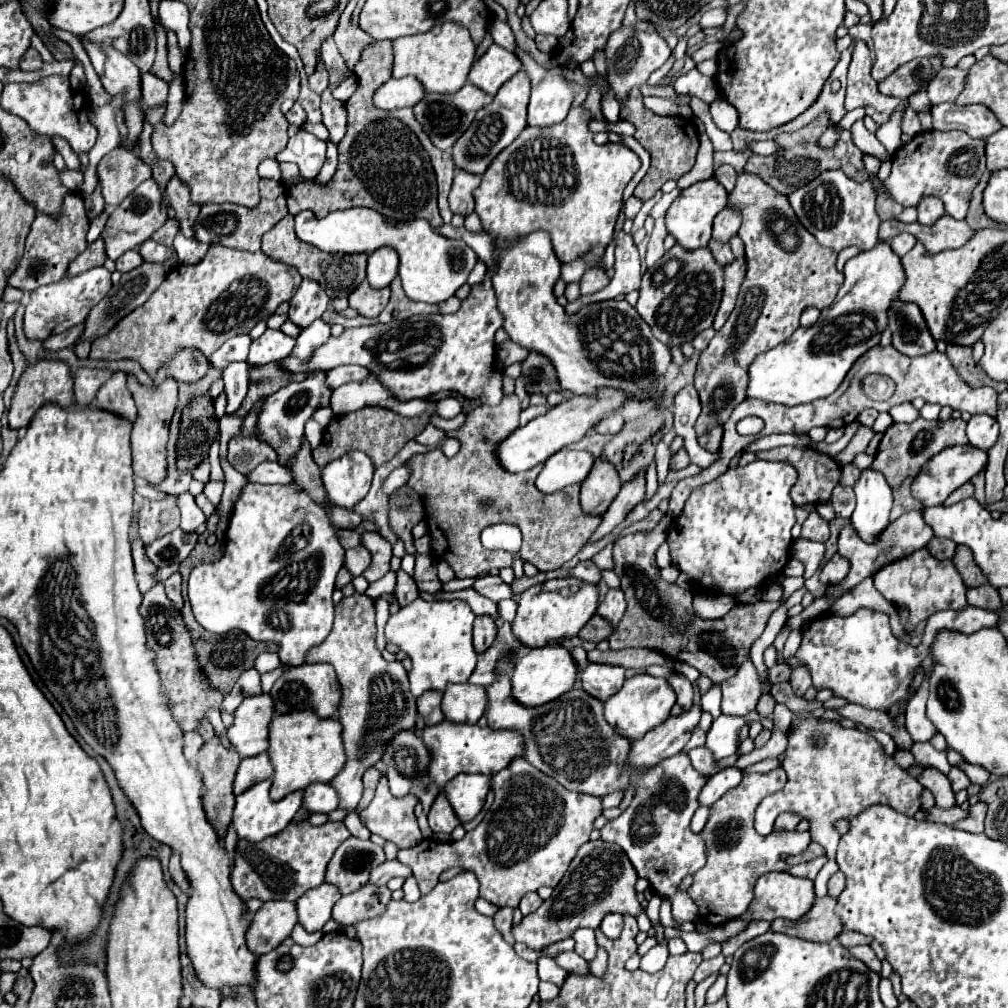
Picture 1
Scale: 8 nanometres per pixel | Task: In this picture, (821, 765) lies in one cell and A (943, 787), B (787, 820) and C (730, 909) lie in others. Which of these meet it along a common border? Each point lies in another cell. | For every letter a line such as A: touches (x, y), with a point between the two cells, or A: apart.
A: touches (920, 783)
B: touches (786, 812)
C: touches (760, 802)

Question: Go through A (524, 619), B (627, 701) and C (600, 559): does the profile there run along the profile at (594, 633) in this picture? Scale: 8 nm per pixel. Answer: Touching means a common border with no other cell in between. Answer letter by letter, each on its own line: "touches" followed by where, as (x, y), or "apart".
A: touches (585, 624)
B: apart
C: apart

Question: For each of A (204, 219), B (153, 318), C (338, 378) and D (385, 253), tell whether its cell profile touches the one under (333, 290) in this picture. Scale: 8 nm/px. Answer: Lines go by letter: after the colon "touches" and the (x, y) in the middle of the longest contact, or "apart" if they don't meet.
A: touches (270, 229)
B: touches (282, 262)
C: apart
D: touches (365, 267)

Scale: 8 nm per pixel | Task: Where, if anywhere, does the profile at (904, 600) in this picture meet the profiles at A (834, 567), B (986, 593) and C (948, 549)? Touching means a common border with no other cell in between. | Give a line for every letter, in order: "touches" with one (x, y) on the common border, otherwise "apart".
A: apart
B: touches (966, 596)
C: touches (935, 556)

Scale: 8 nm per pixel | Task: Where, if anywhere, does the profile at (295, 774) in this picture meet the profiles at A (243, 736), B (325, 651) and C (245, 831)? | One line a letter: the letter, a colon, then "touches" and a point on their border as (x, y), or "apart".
A: touches (268, 735)
B: touches (343, 748)
C: touches (283, 796)

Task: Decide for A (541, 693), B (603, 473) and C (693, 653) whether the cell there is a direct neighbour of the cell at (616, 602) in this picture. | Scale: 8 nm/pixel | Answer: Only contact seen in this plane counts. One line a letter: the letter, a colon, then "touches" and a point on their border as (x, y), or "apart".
A: apart
B: apart
C: touches (625, 606)

